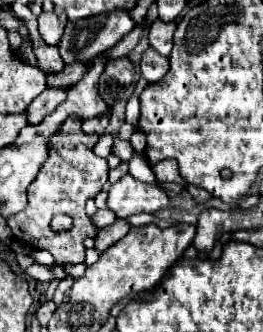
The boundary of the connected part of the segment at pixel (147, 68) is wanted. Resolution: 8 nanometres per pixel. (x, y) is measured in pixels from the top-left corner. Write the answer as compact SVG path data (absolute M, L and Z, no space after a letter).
M147 48L143 52L143 58L141 58L141 74L143 74L143 78L147 78L149 82L157 82L167 74L167 70L169 70L169 58L161 56L153 48Z

